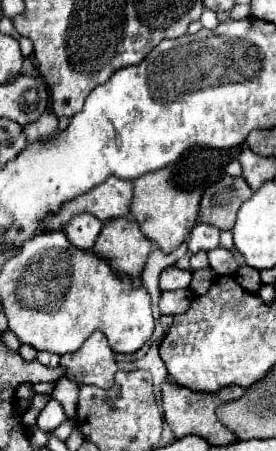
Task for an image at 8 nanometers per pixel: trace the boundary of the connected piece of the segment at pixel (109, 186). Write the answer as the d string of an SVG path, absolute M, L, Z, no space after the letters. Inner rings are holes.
M111 175L97 187L89 189L85 195L79 195L77 199L63 203L57 215L49 215L49 219L45 219L45 223L37 229L37 235L51 231L65 231L69 219L75 217L77 213L91 213L101 223L109 219L125 217L129 215L131 197L133 197L131 181L117 179L115 175Z

